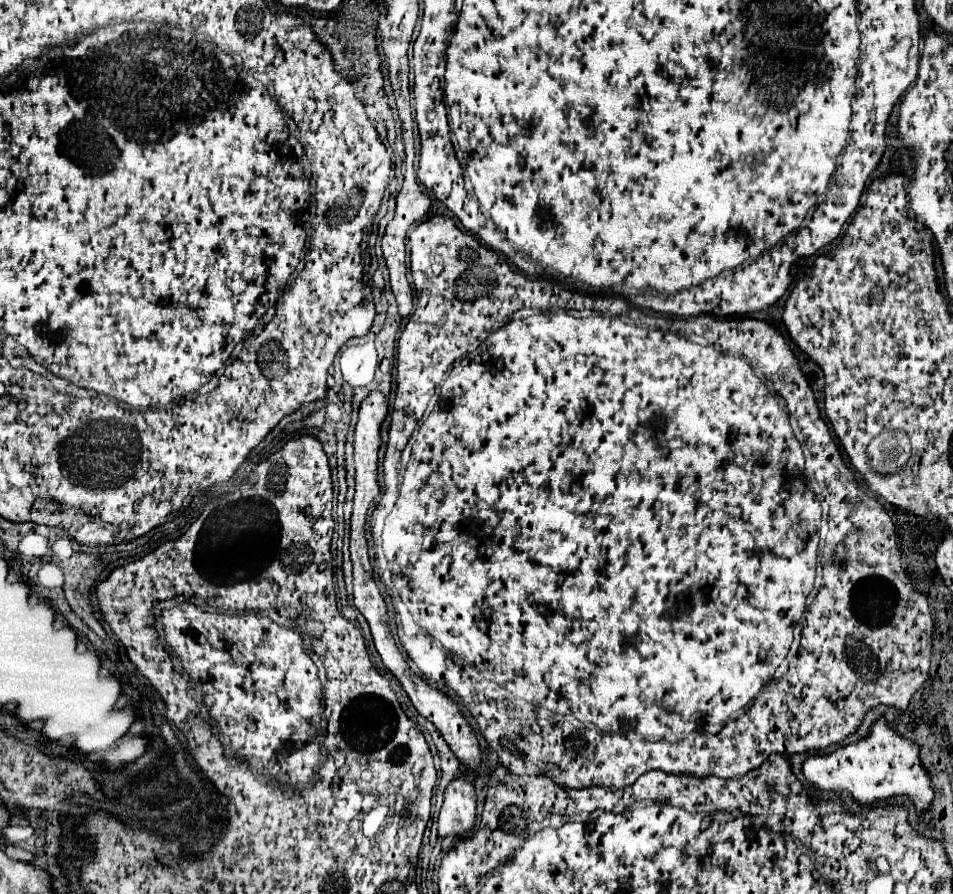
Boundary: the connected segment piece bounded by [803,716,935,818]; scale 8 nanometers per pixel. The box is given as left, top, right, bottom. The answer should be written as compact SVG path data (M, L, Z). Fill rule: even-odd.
M885 716L875 720L871 732L865 738L841 746L831 754L817 754L807 758L803 762L803 776L821 792L847 790L859 806L873 806L893 796L909 796L919 818L923 818L925 812L931 808L935 794L931 786L931 776L919 758L919 744L901 736L885 720Z

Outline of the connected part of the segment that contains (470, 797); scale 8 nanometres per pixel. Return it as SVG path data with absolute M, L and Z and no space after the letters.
M459 776L445 790L445 802L439 812L439 838L467 836L475 828L475 788L471 780Z

